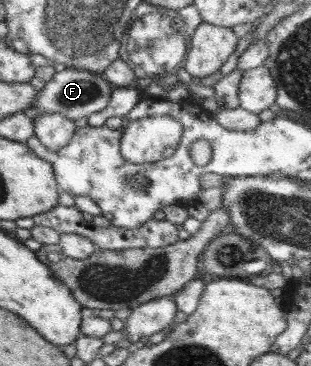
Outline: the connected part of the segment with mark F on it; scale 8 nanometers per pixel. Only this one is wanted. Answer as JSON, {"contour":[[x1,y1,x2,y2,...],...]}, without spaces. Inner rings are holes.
{"contour":[[66,68,60,73,57,71,43,89,38,91,34,103,26,111,23,111,23,114,34,121,37,116,43,114,60,113,68,120,75,122,81,117,89,117,89,115,105,109,109,103,112,88,112,83,109,83,101,75]]}

